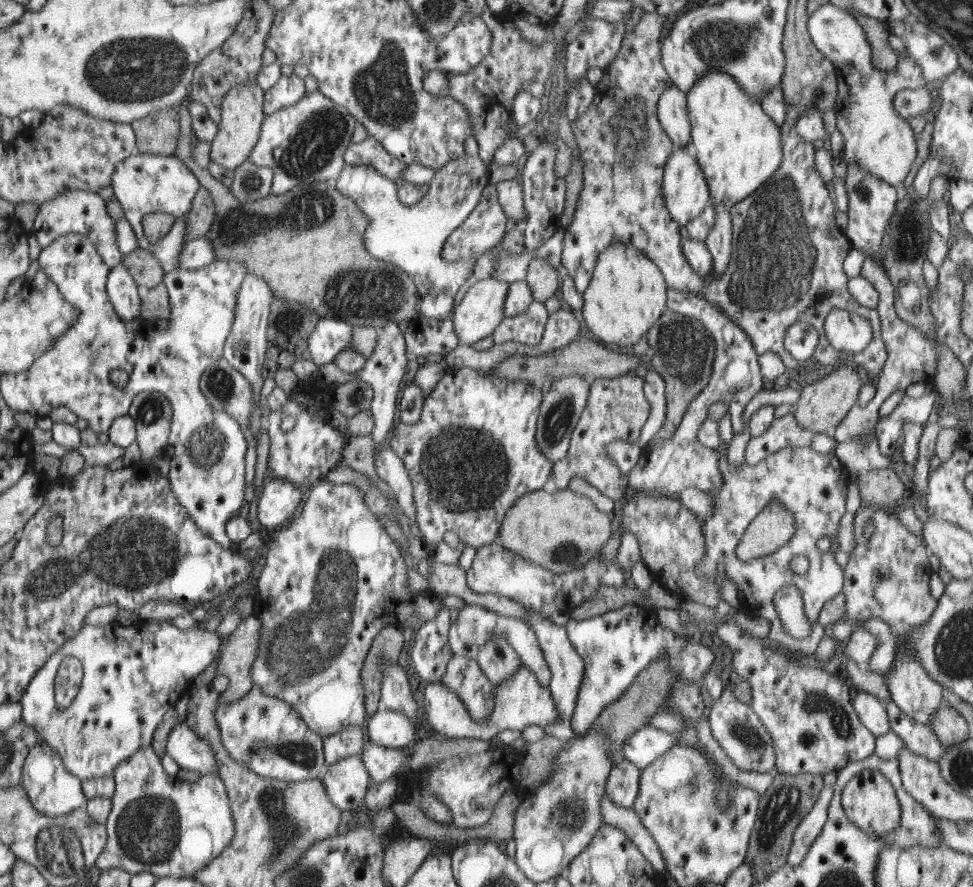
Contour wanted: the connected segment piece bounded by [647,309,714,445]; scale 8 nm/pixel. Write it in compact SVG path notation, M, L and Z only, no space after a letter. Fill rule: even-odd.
M667 309L660 319L654 323L654 328L650 328L648 344L650 346L650 359L648 364L653 370L664 378L666 388L666 418L660 430L654 434L650 440L650 445L662 443L662 439L668 439L678 430L678 424L689 410L690 401L706 386L710 384L710 372L712 371L712 360L714 360L714 340L706 340L711 332L706 332L704 324L700 324L698 319L682 316L679 312Z

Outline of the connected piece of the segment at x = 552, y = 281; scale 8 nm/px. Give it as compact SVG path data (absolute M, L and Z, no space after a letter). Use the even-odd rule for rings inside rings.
M536 258L528 269L526 282L531 289L533 300L544 303L555 297L558 290L558 277L556 268L549 264L545 258Z

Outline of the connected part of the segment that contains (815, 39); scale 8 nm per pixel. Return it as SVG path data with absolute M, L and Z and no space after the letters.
M828 2L823 4L809 15L807 30L813 45L835 66L838 74L838 90L835 112L839 120L836 128L840 130L844 138L842 158L845 161L855 161L863 170L874 174L880 180L894 185L896 188L910 172L912 163L917 159L917 139L908 121L904 120L896 110L893 109L893 97L897 92L904 89L912 89L923 86L927 80L923 78L922 69L918 63L906 52L906 57L899 58L898 69L892 71L881 71L872 65L872 47L866 39L863 24L860 24L853 15L840 10L838 6Z

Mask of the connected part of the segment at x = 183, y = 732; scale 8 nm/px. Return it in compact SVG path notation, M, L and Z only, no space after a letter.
M184 723L176 724L175 728L170 732L165 752L176 761L180 770L186 768L186 770L200 773L201 776L213 775L219 777L219 761L216 759L213 749L206 740L201 740L196 735L196 732L193 732Z

